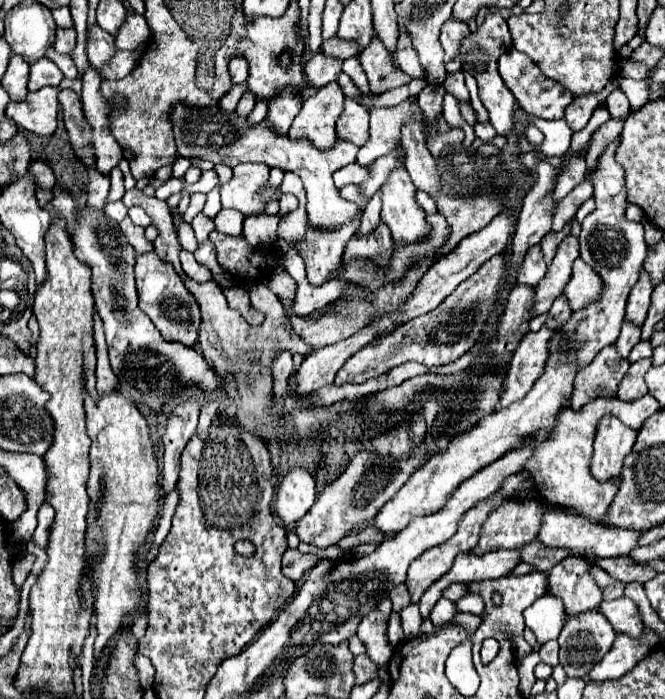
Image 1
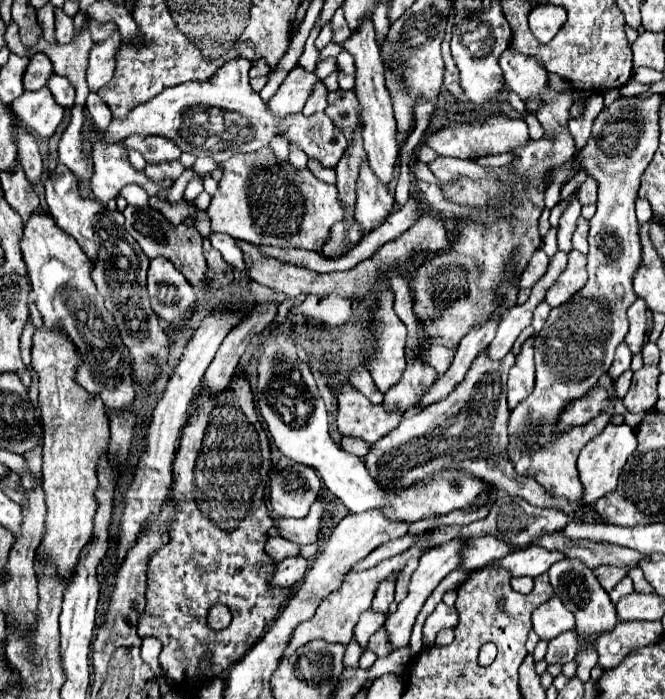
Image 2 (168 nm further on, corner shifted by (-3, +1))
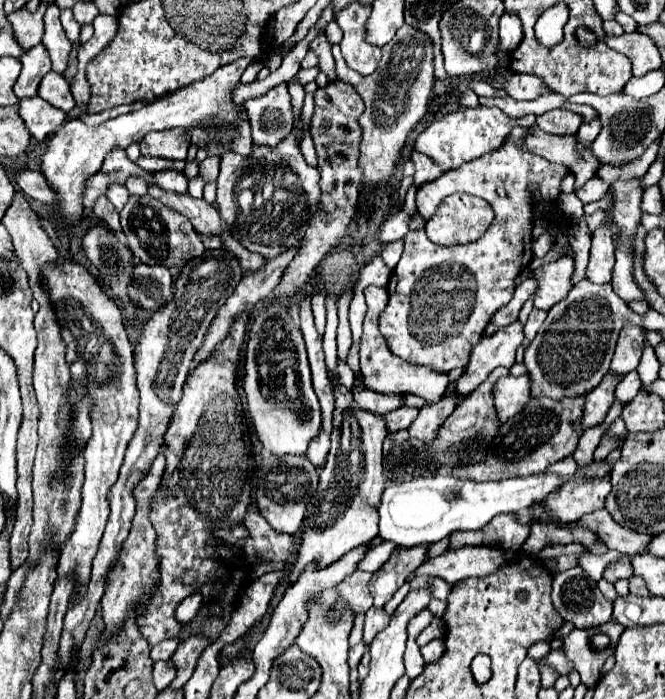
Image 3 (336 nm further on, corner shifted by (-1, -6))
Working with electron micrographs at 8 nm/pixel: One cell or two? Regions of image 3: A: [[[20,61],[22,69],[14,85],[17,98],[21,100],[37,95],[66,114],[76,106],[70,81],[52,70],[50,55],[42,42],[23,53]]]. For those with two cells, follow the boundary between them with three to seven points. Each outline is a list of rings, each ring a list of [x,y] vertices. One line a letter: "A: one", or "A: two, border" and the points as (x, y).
A: two, border (52, 70), (38, 83), (36, 88), (37, 94)

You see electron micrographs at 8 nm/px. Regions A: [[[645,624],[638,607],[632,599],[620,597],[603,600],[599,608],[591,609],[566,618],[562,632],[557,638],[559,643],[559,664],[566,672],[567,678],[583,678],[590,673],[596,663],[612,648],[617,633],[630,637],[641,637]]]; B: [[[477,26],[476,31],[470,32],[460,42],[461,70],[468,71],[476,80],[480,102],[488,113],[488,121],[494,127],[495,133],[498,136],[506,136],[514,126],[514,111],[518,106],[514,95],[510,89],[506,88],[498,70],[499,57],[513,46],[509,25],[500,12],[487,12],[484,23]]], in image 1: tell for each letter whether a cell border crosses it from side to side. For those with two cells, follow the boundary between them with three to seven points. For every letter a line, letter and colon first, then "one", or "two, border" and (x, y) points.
A: two, border (599, 608), (598, 610), (617, 632)
B: one

